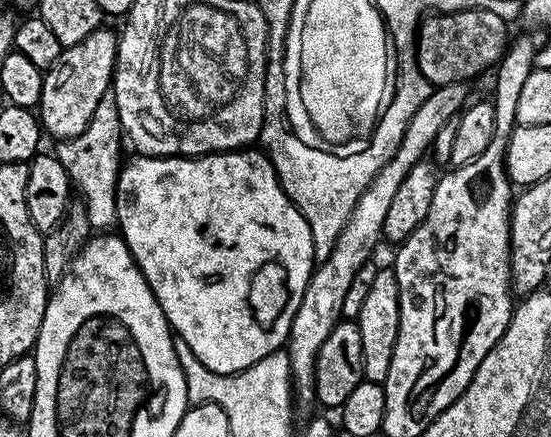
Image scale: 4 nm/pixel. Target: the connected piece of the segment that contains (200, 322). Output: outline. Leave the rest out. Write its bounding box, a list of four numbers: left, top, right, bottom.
[117,150,315,374]

